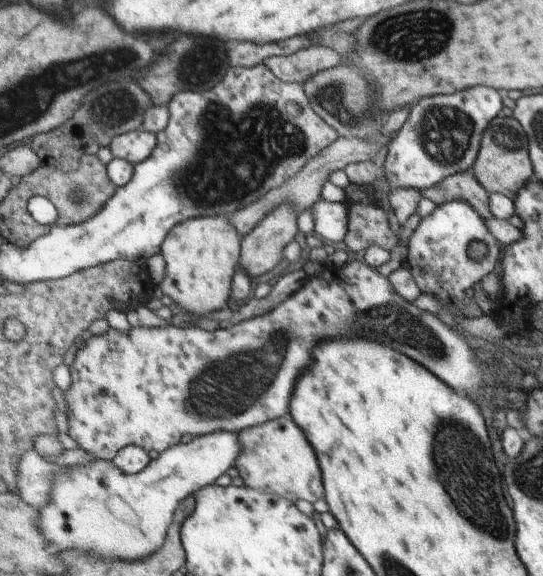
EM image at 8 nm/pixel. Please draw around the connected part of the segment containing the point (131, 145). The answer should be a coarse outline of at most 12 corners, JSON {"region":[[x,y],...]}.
{"region":[[134,130],[111,139],[114,159],[138,165],[155,150],[158,139]]}

